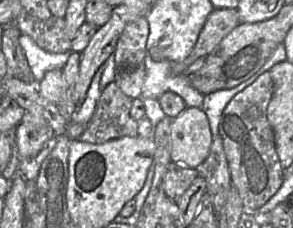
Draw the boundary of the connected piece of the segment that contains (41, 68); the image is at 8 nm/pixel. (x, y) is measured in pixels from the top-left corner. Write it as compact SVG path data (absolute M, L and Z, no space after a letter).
M26 34L19 36L19 44L24 51L36 86L48 71L62 69L70 55L70 51L62 53L47 52L38 47L33 39Z

